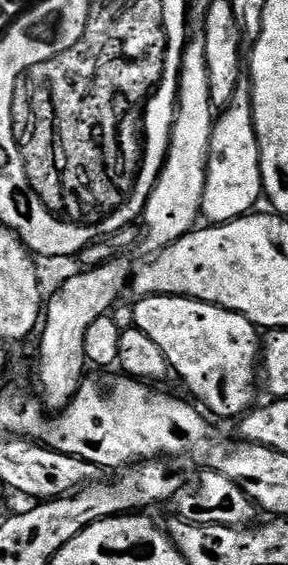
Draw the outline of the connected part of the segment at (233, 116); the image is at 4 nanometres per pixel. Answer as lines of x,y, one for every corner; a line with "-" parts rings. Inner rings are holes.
243,78
236,86
236,92
232,94
230,103
217,113
214,121
206,159
201,219
215,225
226,224
241,216
251,215
259,207
258,199
261,201
263,196
262,167
254,129
252,85
249,79

